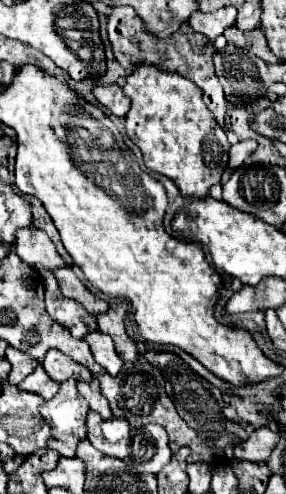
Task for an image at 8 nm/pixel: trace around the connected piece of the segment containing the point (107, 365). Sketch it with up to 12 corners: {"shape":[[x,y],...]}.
{"shape":[[86,335],[96,363],[118,375],[124,361],[110,335]]}

